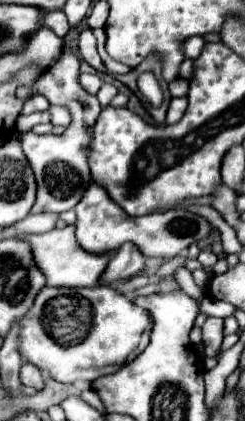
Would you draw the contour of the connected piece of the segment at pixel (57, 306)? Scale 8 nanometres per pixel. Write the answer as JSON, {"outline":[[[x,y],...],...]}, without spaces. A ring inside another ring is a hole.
{"outline":[[[93,286],[93,288],[43,288],[37,294],[33,308],[19,320],[21,324],[21,356],[35,364],[41,370],[47,370],[49,376],[63,384],[73,384],[75,380],[93,382],[101,376],[117,372],[133,358],[137,358],[149,344],[151,316],[147,310],[135,306],[129,298],[117,292],[111,286]]]}

